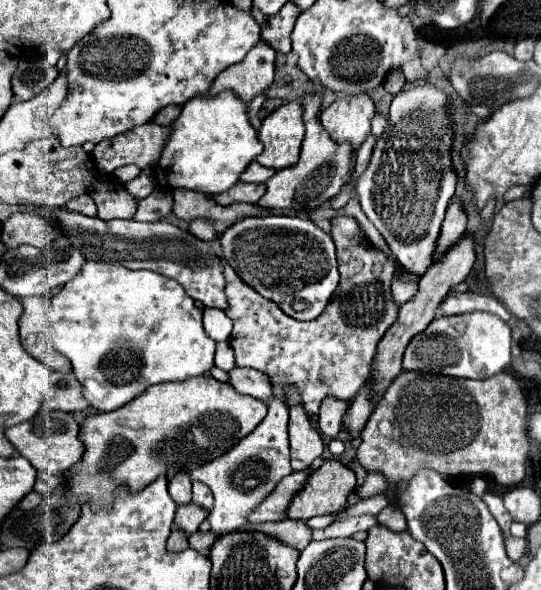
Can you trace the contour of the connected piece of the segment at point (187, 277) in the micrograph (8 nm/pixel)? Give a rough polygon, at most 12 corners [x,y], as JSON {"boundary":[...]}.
{"boundary":[[65,208],[61,234],[87,260],[177,280],[227,310],[211,242],[169,222],[101,220]]}

